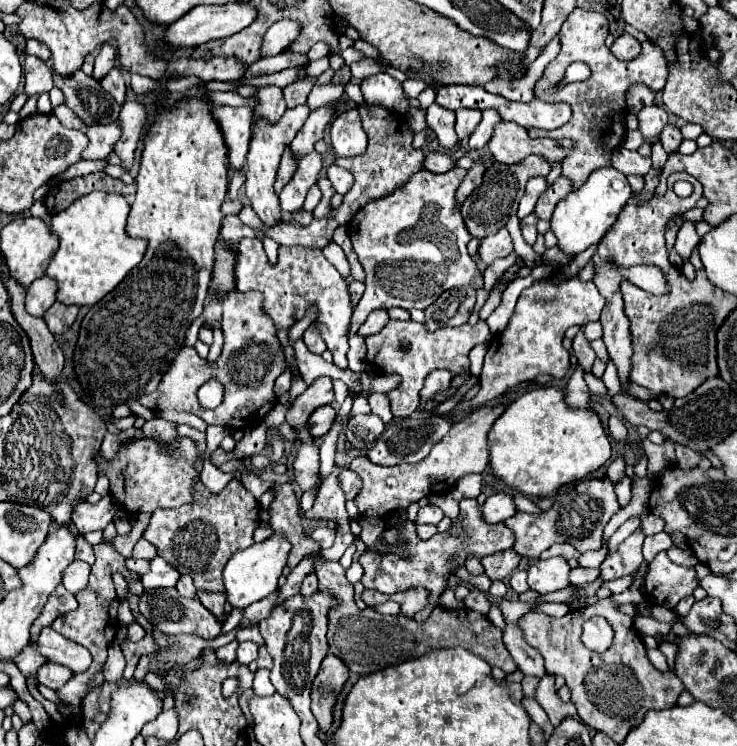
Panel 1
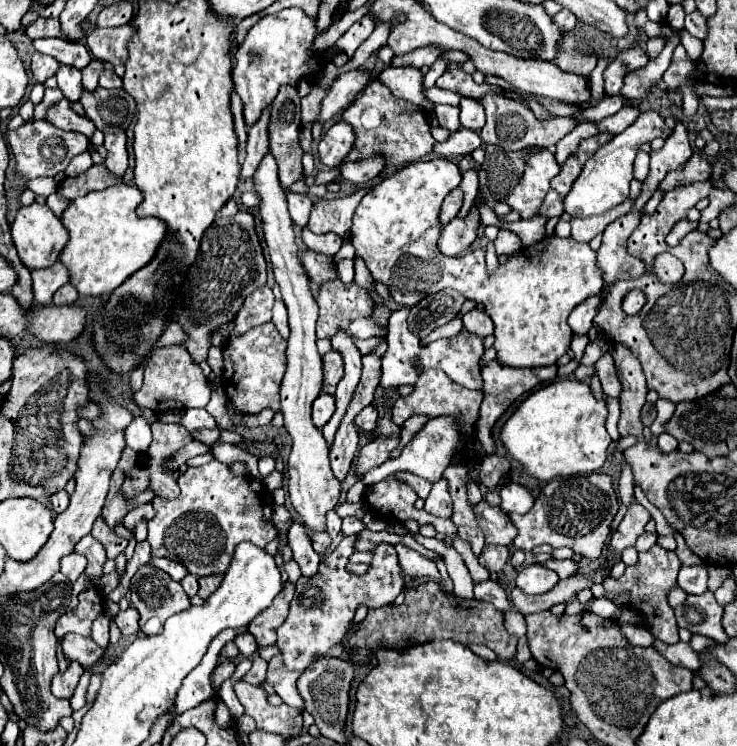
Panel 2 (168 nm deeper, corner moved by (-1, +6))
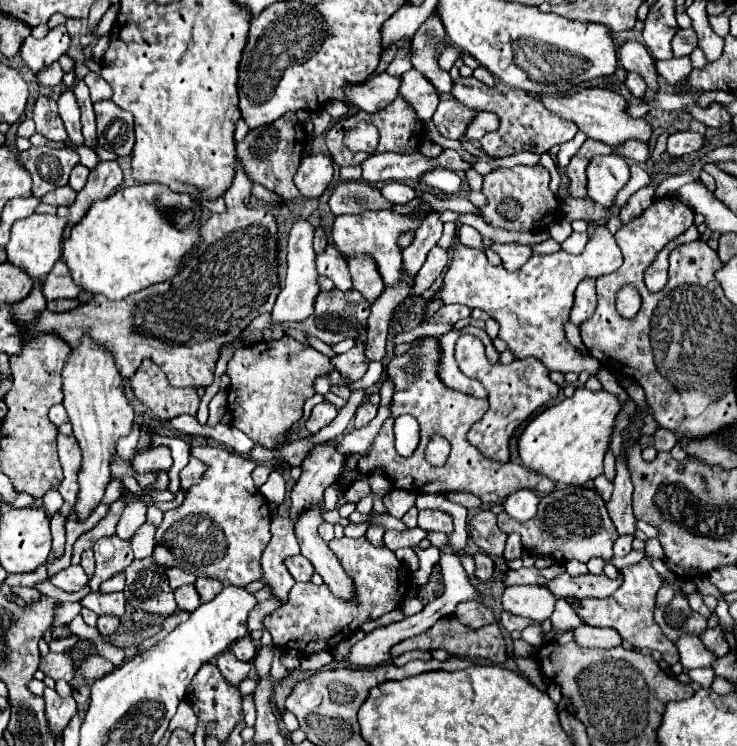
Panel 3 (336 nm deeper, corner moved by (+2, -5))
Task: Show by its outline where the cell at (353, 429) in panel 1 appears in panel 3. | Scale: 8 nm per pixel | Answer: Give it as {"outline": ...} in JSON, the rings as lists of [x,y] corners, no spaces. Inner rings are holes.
{"outline":[[[364,402],[364,404],[356,410],[354,426],[356,426],[356,428],[366,426],[366,424],[376,416],[376,412],[378,412],[378,406],[376,406],[376,404],[372,404],[372,402]]]}

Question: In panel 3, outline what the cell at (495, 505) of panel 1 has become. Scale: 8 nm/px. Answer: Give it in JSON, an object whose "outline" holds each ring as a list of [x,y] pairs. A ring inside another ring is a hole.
{"outline":[[[516,490],[504,502],[504,510],[518,522],[530,520],[536,514],[536,508],[538,508],[538,496],[532,490]]]}

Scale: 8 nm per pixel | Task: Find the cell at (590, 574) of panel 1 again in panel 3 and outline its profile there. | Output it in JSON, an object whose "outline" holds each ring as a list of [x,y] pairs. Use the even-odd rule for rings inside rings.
{"outline":[[[552,564],[550,568],[538,570],[538,568],[520,568],[520,570],[506,570],[504,574],[504,586],[512,584],[546,584],[546,580],[552,580],[556,574],[564,572],[564,564]]]}

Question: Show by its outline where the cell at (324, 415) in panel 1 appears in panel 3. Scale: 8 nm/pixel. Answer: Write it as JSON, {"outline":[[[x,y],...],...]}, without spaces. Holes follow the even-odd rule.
{"outline":[[[320,402],[320,404],[316,404],[316,406],[312,408],[312,412],[310,412],[310,418],[306,420],[306,430],[308,430],[310,434],[316,434],[316,432],[322,430],[324,426],[328,426],[328,424],[336,418],[336,414],[338,414],[338,410],[336,410],[330,402]]]}

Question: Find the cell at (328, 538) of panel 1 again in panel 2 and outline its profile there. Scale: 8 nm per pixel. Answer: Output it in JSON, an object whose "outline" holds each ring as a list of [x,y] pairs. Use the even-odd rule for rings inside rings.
{"outline":[[[329,511],[327,513],[327,529],[325,529],[333,539],[339,535],[339,531],[341,531],[341,519],[339,519],[339,515],[335,513],[335,511]]]}

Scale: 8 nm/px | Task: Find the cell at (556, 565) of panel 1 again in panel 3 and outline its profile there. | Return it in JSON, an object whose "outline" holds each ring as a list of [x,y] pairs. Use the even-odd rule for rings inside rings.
{"outline":[[[508,586],[502,596],[502,608],[510,614],[544,622],[552,616],[556,600],[542,586]]]}

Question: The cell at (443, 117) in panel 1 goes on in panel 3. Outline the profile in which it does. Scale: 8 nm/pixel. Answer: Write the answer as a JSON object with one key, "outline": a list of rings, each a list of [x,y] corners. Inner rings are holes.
{"outline":[[[450,98],[450,100],[440,102],[438,110],[432,116],[432,122],[436,124],[436,128],[442,136],[452,138],[452,140],[460,140],[466,134],[466,128],[474,120],[476,114],[478,114],[476,110],[466,108],[456,98]]]}

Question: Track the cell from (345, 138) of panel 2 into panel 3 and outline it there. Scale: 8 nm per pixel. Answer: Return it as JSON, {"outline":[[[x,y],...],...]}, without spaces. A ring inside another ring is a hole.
{"outline":[[[326,154],[304,156],[294,176],[294,184],[302,196],[320,198],[328,188],[332,176],[334,176],[334,168],[330,156]]]}

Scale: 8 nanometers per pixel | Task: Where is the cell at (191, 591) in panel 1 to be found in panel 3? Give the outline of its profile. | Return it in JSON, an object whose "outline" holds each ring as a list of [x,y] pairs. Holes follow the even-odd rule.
{"outline":[[[194,584],[180,586],[180,588],[174,590],[174,594],[176,594],[176,604],[178,604],[180,610],[192,612],[192,610],[196,610],[196,608],[202,604],[202,602],[200,602],[200,596],[198,596],[198,592],[196,592],[196,588],[194,588]]]}

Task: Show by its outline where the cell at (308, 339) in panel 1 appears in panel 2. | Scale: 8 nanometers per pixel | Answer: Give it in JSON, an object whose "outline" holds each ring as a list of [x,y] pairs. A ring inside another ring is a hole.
{"outline":[[[341,279],[321,285],[317,303],[319,339],[329,339],[339,325],[349,327],[357,317],[369,317],[373,313],[373,301],[367,291],[355,283],[343,283]]]}

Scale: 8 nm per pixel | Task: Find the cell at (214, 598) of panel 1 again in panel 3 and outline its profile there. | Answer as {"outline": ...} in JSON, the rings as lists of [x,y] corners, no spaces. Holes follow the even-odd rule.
{"outline":[[[198,578],[194,586],[196,586],[196,590],[198,590],[202,602],[210,602],[210,600],[214,600],[214,596],[222,590],[222,582],[212,580],[212,578]]]}

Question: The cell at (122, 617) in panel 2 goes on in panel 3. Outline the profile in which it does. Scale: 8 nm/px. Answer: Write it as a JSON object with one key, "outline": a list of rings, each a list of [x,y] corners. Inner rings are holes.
{"outline":[[[112,614],[98,616],[98,630],[102,634],[114,634],[116,628],[118,628],[118,624],[120,624],[120,620],[116,616],[112,616]]]}

